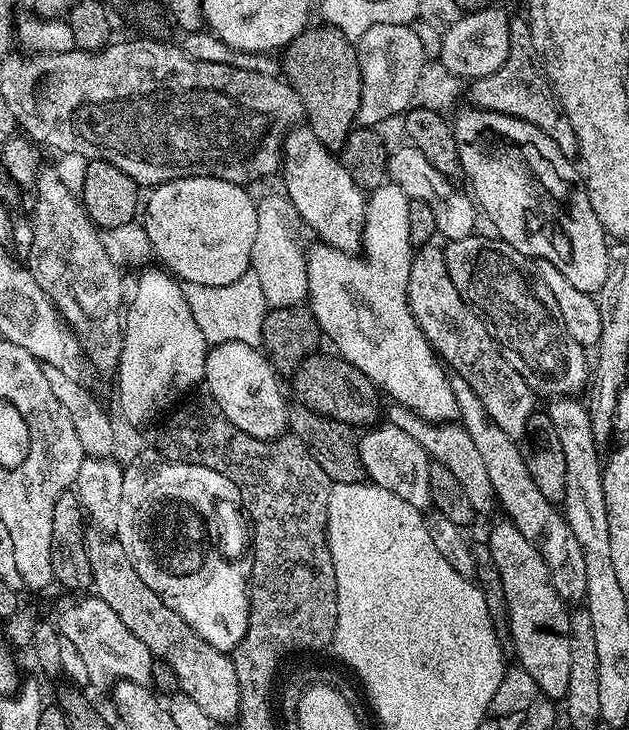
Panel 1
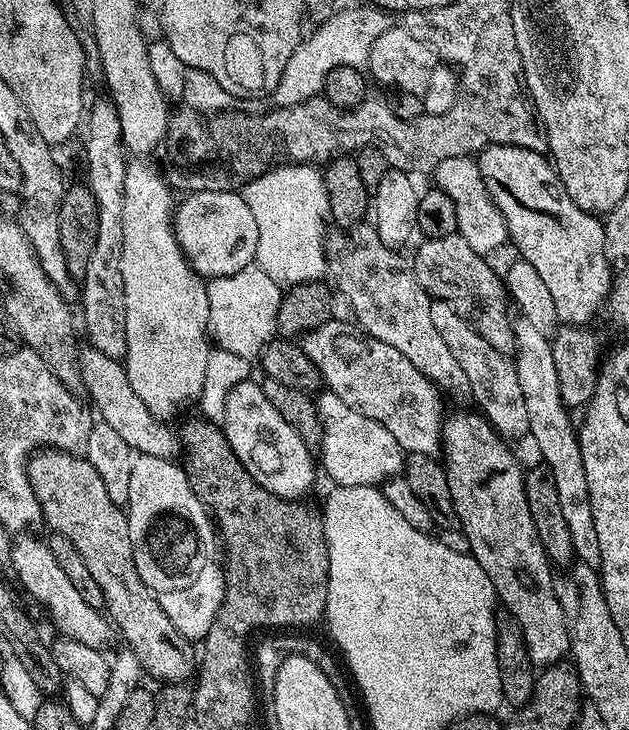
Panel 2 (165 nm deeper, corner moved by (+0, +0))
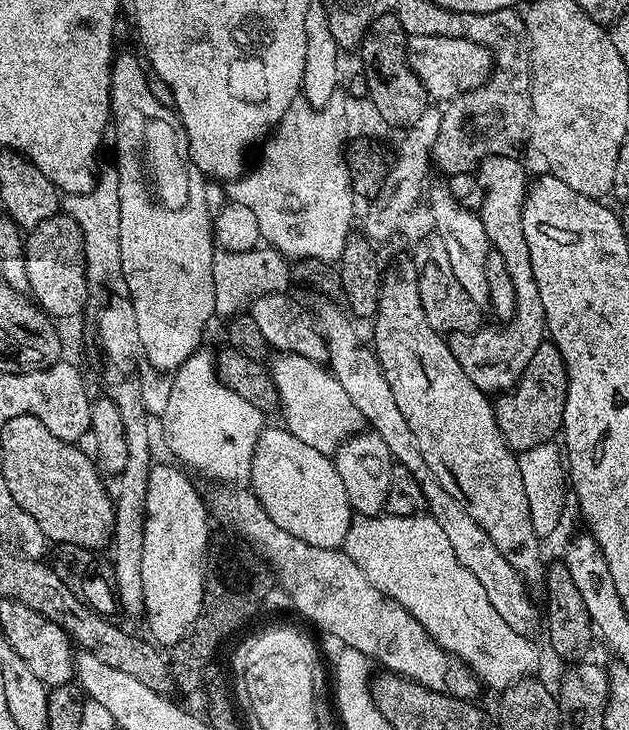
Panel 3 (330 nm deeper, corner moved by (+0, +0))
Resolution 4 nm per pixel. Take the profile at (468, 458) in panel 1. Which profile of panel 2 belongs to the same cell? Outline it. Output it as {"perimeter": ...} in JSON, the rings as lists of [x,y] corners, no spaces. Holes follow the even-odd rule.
{"perimeter":[[[333,318],[303,337],[304,353],[320,371],[323,387],[338,394],[346,406],[374,418],[390,434],[405,453],[436,456],[442,448],[442,433],[446,419],[444,400],[439,388],[414,370],[410,358],[386,342],[362,335],[355,323]],[[361,336],[361,337],[360,337]],[[444,399],[444,400],[443,400]]]}

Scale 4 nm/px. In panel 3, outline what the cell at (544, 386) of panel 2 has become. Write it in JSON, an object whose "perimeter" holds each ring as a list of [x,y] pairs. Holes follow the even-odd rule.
{"perimeter":[[[443,183],[431,185],[426,196],[426,204],[432,207],[432,220],[436,223],[435,235],[446,242],[446,255],[450,257],[450,267],[454,269],[454,278],[462,285],[462,290],[470,294],[470,302],[474,302],[482,310],[489,307],[490,282],[486,278],[488,269],[488,253],[490,245],[486,238],[486,226],[482,226],[479,215],[471,208],[462,207],[450,194]]]}

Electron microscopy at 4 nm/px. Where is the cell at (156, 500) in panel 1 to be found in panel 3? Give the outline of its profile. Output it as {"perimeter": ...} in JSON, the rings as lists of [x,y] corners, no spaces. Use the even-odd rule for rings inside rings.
{"perimeter":[[[156,462],[151,465],[144,510],[145,541],[141,566],[144,616],[152,631],[151,639],[160,646],[178,643],[204,609],[200,549],[204,544],[204,530],[210,526],[205,497],[199,496],[195,486],[188,481],[189,473],[172,464]]]}

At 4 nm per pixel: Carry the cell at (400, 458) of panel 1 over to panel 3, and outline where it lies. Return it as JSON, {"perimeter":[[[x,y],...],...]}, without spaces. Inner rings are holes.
{"perimeter":[[[281,352],[273,355],[271,360],[272,381],[280,399],[278,412],[284,415],[283,427],[294,434],[298,442],[306,442],[306,446],[314,446],[314,450],[332,456],[345,439],[365,427],[358,406],[350,402],[350,394],[342,390],[342,382],[338,382],[323,363],[302,358],[293,352]]]}

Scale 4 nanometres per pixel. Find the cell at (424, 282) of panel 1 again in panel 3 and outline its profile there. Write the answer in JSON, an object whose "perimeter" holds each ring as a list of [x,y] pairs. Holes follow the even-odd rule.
{"perimeter":[[[485,156],[478,164],[478,175],[480,177],[480,185],[484,191],[482,198],[482,206],[478,210],[478,215],[482,226],[486,226],[486,238],[489,245],[498,254],[502,254],[502,262],[506,262],[510,278],[514,282],[514,290],[516,291],[516,313],[512,315],[511,320],[507,321],[503,326],[496,326],[500,328],[488,328],[488,326],[481,327],[477,333],[454,332],[447,337],[448,345],[451,348],[451,353],[454,358],[458,358],[458,366],[462,366],[462,370],[466,370],[466,378],[470,378],[470,382],[474,382],[474,386],[478,386],[478,390],[489,394],[500,394],[505,390],[511,390],[516,387],[516,383],[520,381],[520,376],[526,370],[526,366],[530,362],[530,358],[534,358],[534,354],[538,350],[538,346],[545,343],[546,340],[546,325],[544,323],[544,311],[542,310],[542,297],[538,295],[538,282],[534,282],[534,270],[530,266],[530,250],[526,250],[526,234],[522,234],[522,210],[524,209],[524,195],[528,193],[530,187],[530,176],[524,173],[524,168],[519,164],[519,159],[516,156]]]}

